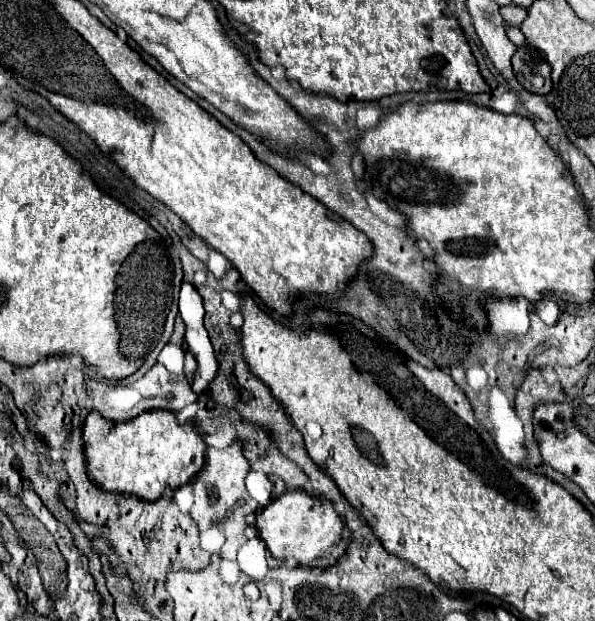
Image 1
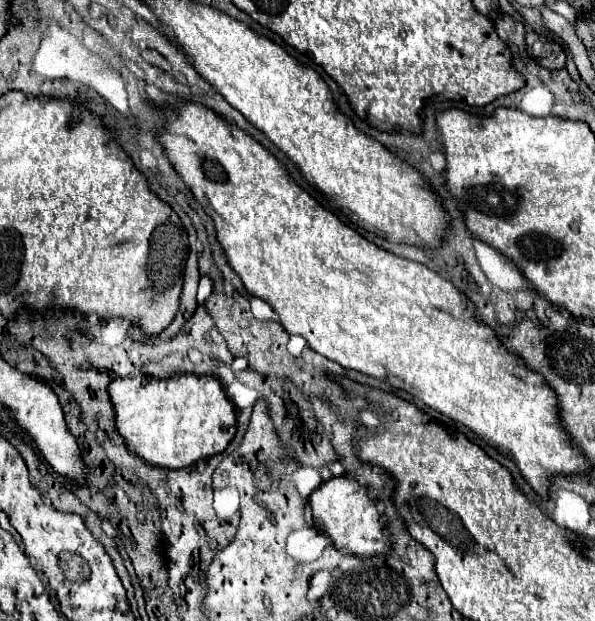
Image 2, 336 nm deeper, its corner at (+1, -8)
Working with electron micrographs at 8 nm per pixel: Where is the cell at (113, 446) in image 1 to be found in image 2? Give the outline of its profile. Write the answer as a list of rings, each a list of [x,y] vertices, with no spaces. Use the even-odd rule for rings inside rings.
[[[148,376],[116,378],[108,386],[108,394],[114,408],[114,428],[118,436],[124,438],[132,456],[138,456],[154,468],[180,470],[198,460],[222,454],[236,432],[236,412],[224,394],[224,388],[212,376],[176,376],[170,380],[152,380]]]

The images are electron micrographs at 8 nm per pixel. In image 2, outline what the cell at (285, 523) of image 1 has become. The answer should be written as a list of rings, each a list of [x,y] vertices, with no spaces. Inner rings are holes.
[[[346,476],[330,478],[322,482],[308,498],[310,508],[312,508],[312,518],[314,524],[320,526],[320,530],[330,538],[334,548],[344,550],[368,558],[376,552],[384,552],[386,544],[382,538],[382,524],[380,524],[380,514],[376,512],[374,500],[368,496],[368,490],[360,486],[356,480],[350,480]]]

